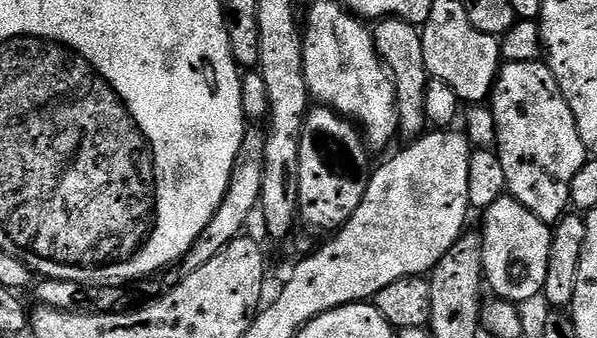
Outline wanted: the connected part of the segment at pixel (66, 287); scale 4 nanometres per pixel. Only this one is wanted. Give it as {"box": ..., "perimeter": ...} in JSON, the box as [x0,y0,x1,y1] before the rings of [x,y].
{"box":[31,126,266,315],"perimeter":[[[246,126],[243,145],[239,145],[239,153],[235,157],[235,165],[231,169],[231,181],[227,185],[227,193],[223,197],[219,209],[215,209],[215,217],[211,217],[211,221],[207,221],[207,229],[203,229],[203,233],[199,233],[195,245],[191,245],[191,249],[187,249],[184,257],[172,267],[167,267],[164,271],[157,271],[132,285],[81,284],[79,281],[41,279],[31,291],[31,295],[38,299],[36,302],[40,306],[59,309],[63,313],[72,315],[111,315],[118,309],[128,308],[130,304],[137,305],[142,301],[161,298],[172,287],[179,285],[187,277],[191,277],[191,273],[195,273],[195,269],[203,269],[203,265],[207,265],[207,261],[219,257],[219,253],[223,253],[223,249],[227,249],[227,245],[231,245],[231,241],[240,239],[246,234],[245,226],[248,225],[249,218],[255,215],[261,202],[266,132],[262,128],[260,131],[257,127],[260,126]]]}

